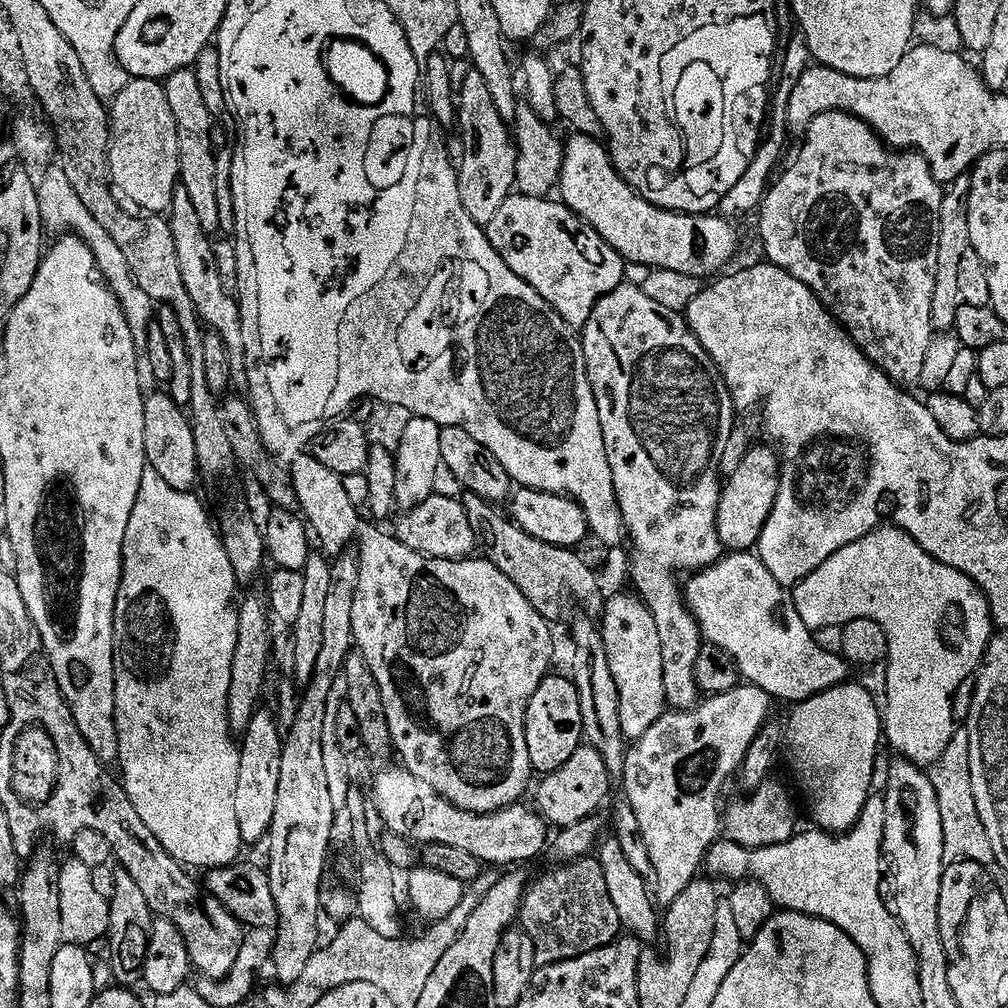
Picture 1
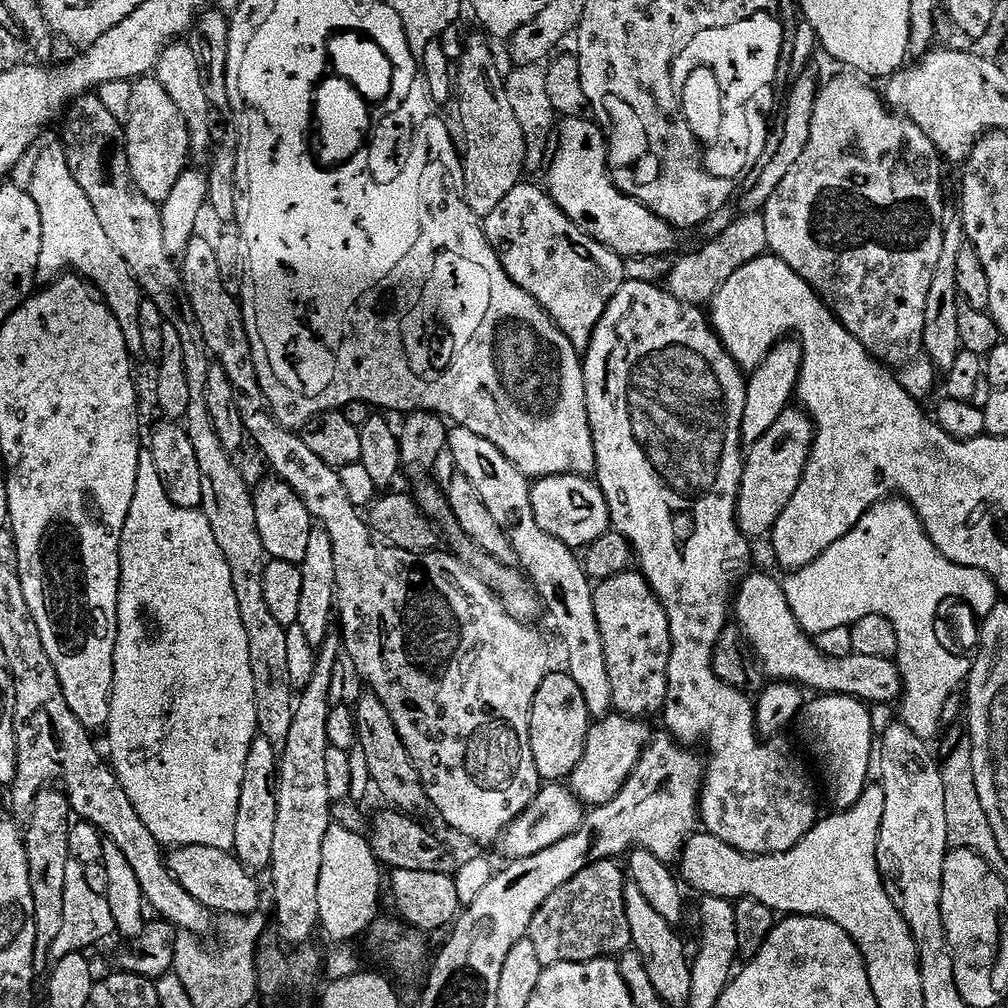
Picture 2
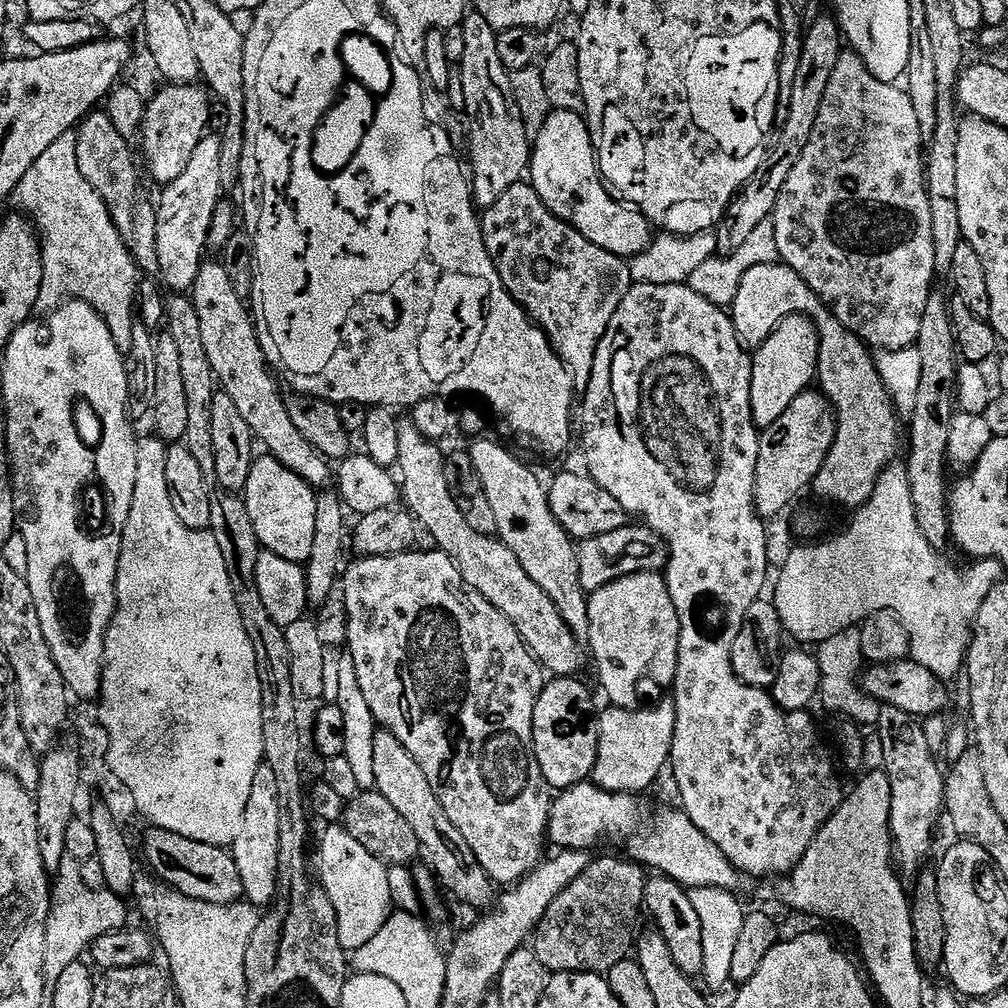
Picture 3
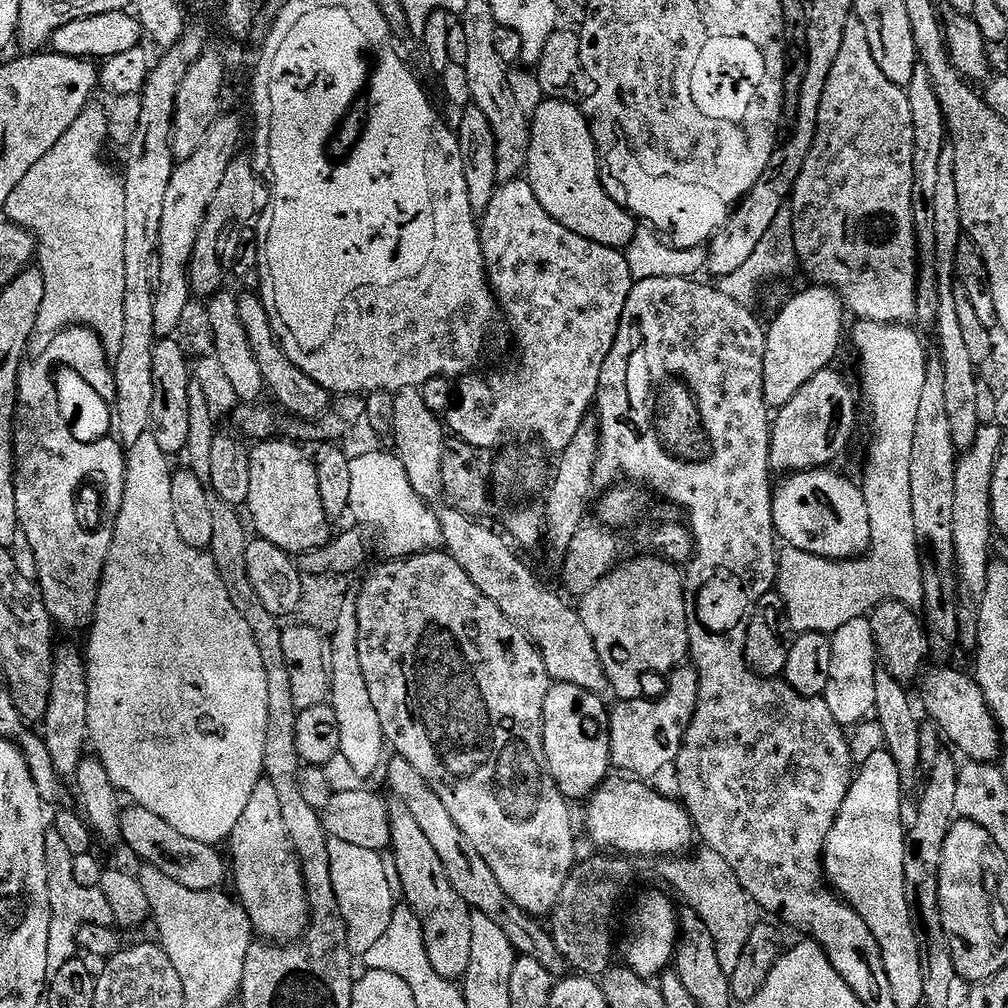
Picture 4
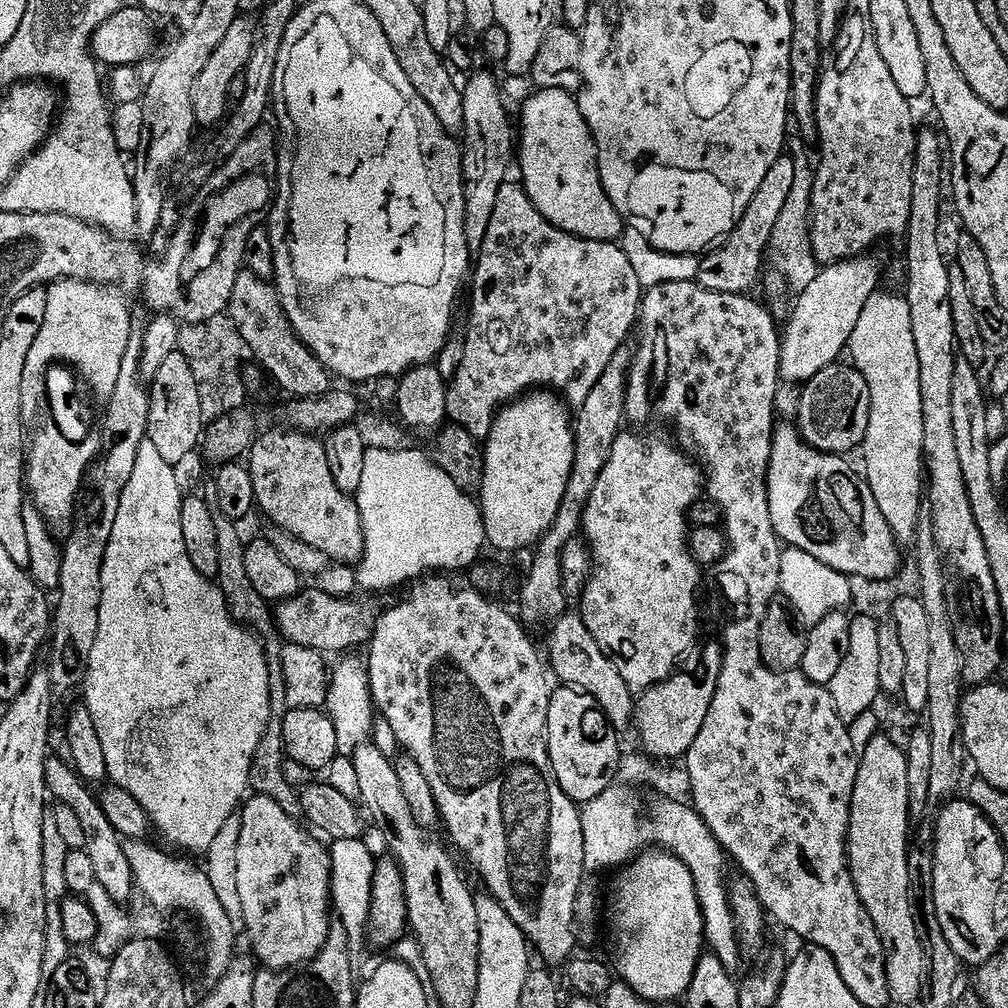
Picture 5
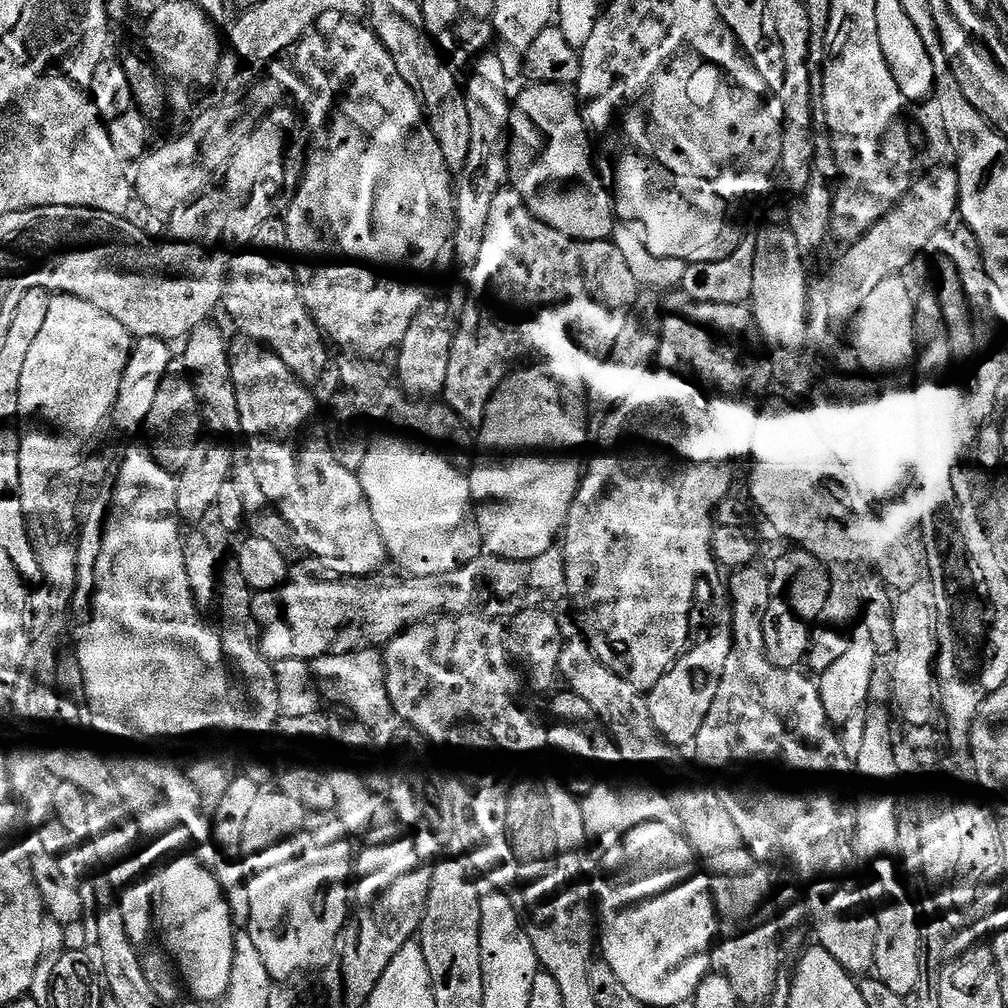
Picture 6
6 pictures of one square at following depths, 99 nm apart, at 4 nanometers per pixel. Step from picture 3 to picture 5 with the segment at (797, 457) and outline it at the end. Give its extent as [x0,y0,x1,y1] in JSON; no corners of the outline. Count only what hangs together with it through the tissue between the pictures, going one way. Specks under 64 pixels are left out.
[794,362,870,454]

